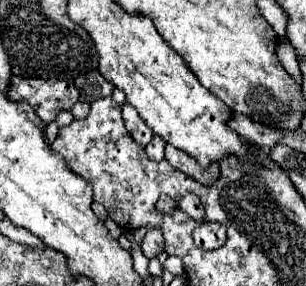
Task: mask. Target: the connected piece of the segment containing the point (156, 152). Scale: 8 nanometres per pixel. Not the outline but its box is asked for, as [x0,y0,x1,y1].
[145,136,165,162]

